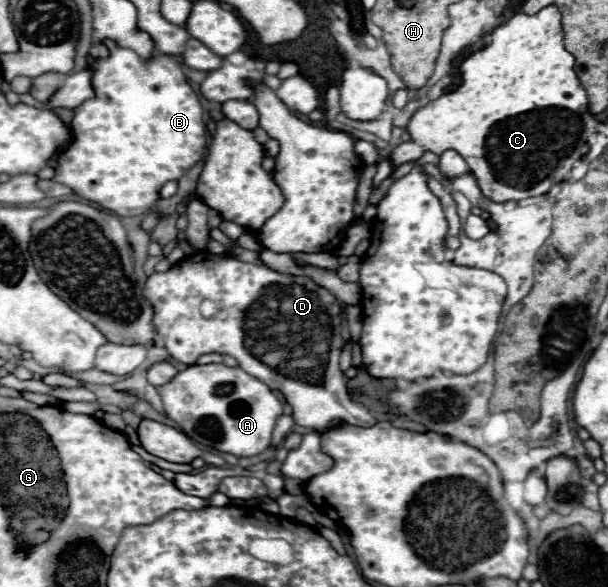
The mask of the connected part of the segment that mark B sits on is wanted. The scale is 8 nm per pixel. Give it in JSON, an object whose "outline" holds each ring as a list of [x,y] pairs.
{"outline":[[[113,39],[101,43],[109,49],[107,57],[87,55],[95,97],[73,109],[73,139],[59,153],[53,179],[119,217],[143,215],[153,209],[167,181],[179,181],[201,161],[205,149],[203,109],[173,57],[157,53],[141,59]]]}

